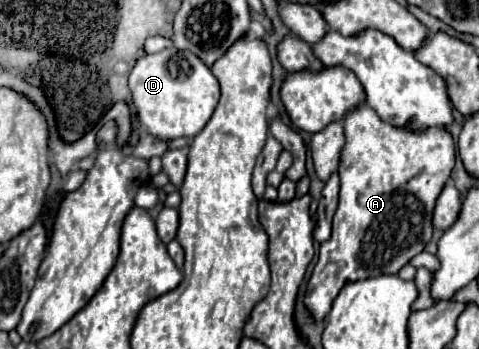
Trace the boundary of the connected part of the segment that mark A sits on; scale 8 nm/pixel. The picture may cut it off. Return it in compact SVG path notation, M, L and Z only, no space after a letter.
M361 103L349 111L343 119L345 129L345 147L339 161L341 177L341 195L339 207L333 217L333 233L327 241L321 243L319 261L311 273L305 293L305 309L313 321L323 321L331 309L333 299L341 287L349 281L377 277L383 273L397 273L407 265L417 253L425 249L433 233L433 201L441 193L441 185L451 175L455 167L455 145L449 131L443 127L427 127L423 131L413 131L409 127L395 127L387 121L381 121L369 105Z

